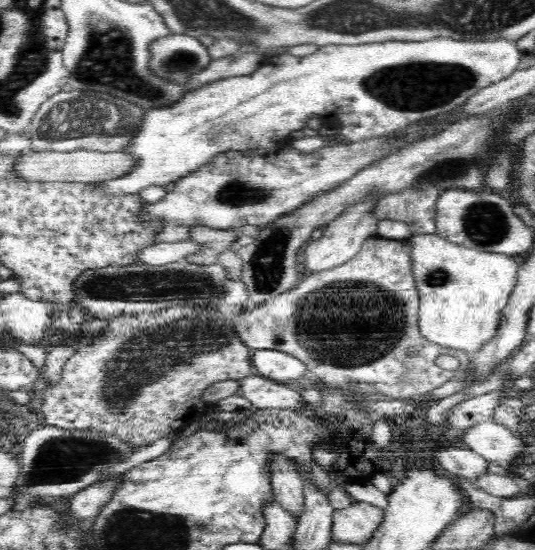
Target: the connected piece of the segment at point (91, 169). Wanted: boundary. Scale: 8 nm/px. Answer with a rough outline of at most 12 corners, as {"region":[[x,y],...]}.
{"region":[[29,152],[16,172],[31,183],[97,183],[128,175],[123,152]]}

